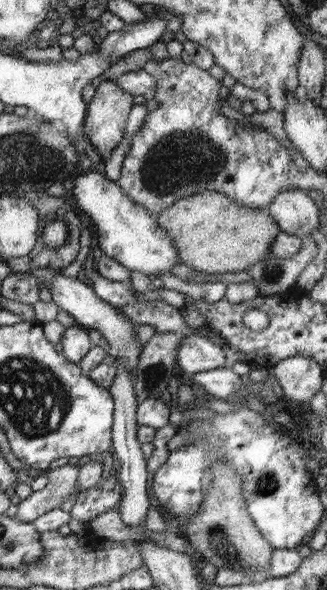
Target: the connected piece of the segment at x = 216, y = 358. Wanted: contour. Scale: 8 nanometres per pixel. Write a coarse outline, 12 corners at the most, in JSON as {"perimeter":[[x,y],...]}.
{"perimeter":[[198,332],[181,336],[177,371],[189,374],[252,367],[228,361],[221,345]]}

